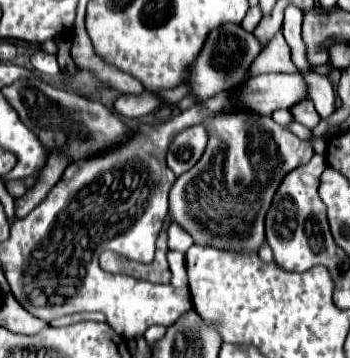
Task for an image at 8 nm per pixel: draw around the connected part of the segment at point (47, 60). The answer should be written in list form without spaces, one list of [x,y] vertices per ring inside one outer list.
[[[37,50],[33,56],[31,56],[31,66],[41,72],[41,74],[47,74],[47,76],[57,76],[57,58],[51,56],[51,54],[45,54],[43,50]]]

